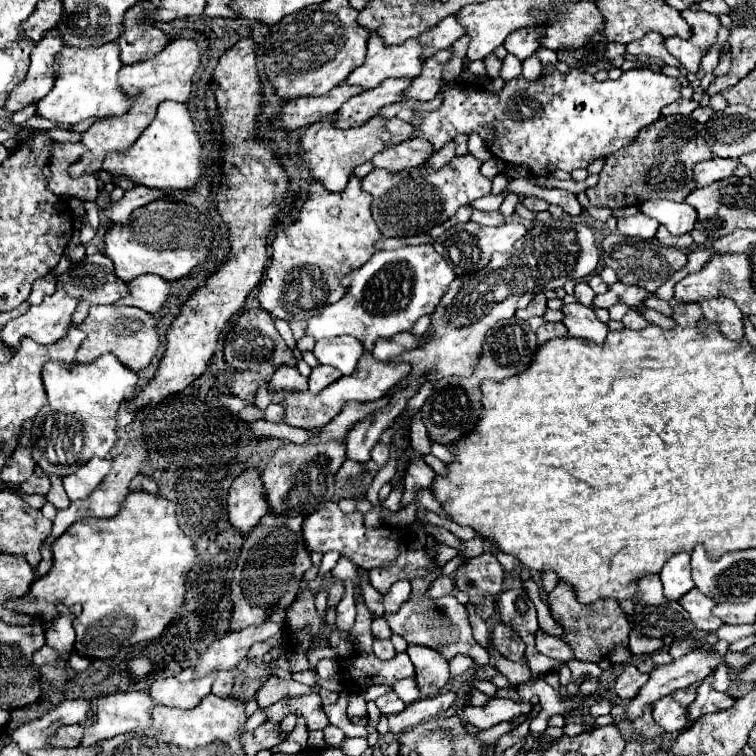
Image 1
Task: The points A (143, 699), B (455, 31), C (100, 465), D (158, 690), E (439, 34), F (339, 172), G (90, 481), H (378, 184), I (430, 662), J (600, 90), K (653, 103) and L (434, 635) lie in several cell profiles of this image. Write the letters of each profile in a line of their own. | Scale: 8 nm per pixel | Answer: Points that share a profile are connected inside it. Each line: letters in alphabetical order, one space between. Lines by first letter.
A
B E
C G
D
F
H
I
J K
L

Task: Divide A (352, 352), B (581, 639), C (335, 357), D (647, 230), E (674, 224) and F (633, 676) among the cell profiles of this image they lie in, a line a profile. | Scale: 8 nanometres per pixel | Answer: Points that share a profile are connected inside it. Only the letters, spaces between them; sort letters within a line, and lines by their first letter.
A C
B
D
E
F

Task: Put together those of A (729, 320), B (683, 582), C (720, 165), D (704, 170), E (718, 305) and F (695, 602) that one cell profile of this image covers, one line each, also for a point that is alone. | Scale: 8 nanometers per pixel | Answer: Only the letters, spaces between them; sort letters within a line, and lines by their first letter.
A E
B
C D
F

